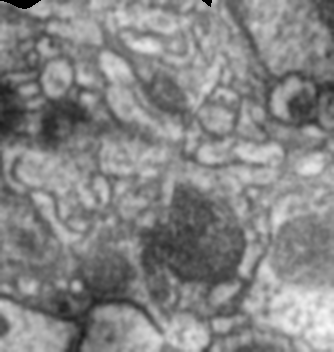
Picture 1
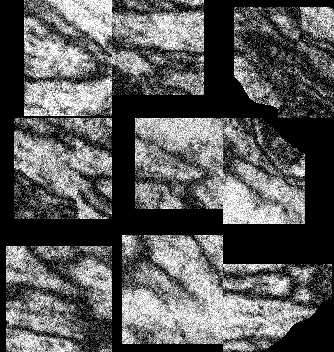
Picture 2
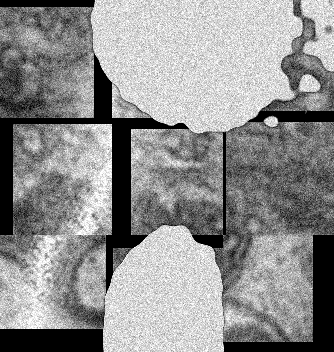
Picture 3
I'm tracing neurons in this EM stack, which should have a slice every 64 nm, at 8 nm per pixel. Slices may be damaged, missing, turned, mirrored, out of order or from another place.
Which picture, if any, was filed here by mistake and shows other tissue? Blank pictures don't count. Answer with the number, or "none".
2

